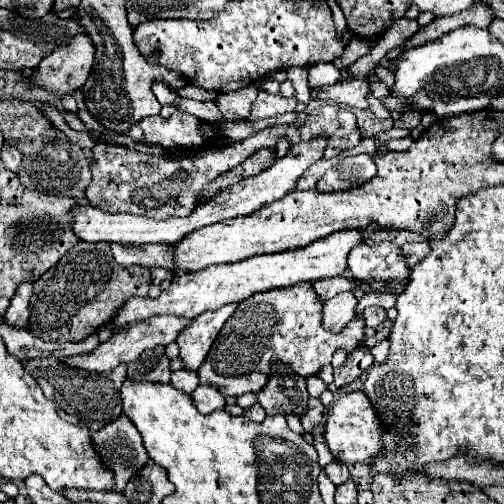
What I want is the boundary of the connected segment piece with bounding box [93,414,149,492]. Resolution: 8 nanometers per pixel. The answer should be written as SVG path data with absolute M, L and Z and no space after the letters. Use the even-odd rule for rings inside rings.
M121 414L115 422L109 422L101 430L93 432L93 442L95 442L97 452L103 456L103 464L115 474L115 492L123 492L129 478L133 474L137 474L141 470L141 466L149 460L149 454L145 452L139 430L135 428L135 424L125 414Z

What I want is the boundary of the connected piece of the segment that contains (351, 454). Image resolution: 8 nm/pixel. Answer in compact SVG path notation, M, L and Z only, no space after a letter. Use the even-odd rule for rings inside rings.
M359 390L341 396L329 410L327 422L325 422L325 432L323 438L333 454L335 460L341 460L345 464L355 464L355 462L367 462L371 456L381 452L383 440L381 440L381 424L377 414L373 412L373 406L369 398Z

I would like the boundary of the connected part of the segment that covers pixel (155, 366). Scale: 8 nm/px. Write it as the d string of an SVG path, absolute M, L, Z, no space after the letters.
M157 346L149 352L143 352L135 362L127 366L127 378L137 382L169 382L169 358L165 356L165 348Z

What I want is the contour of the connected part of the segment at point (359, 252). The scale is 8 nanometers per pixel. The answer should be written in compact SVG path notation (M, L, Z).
M395 242L359 244L349 252L351 274L367 282L371 292L395 292L401 294L409 282L411 268L403 250Z

